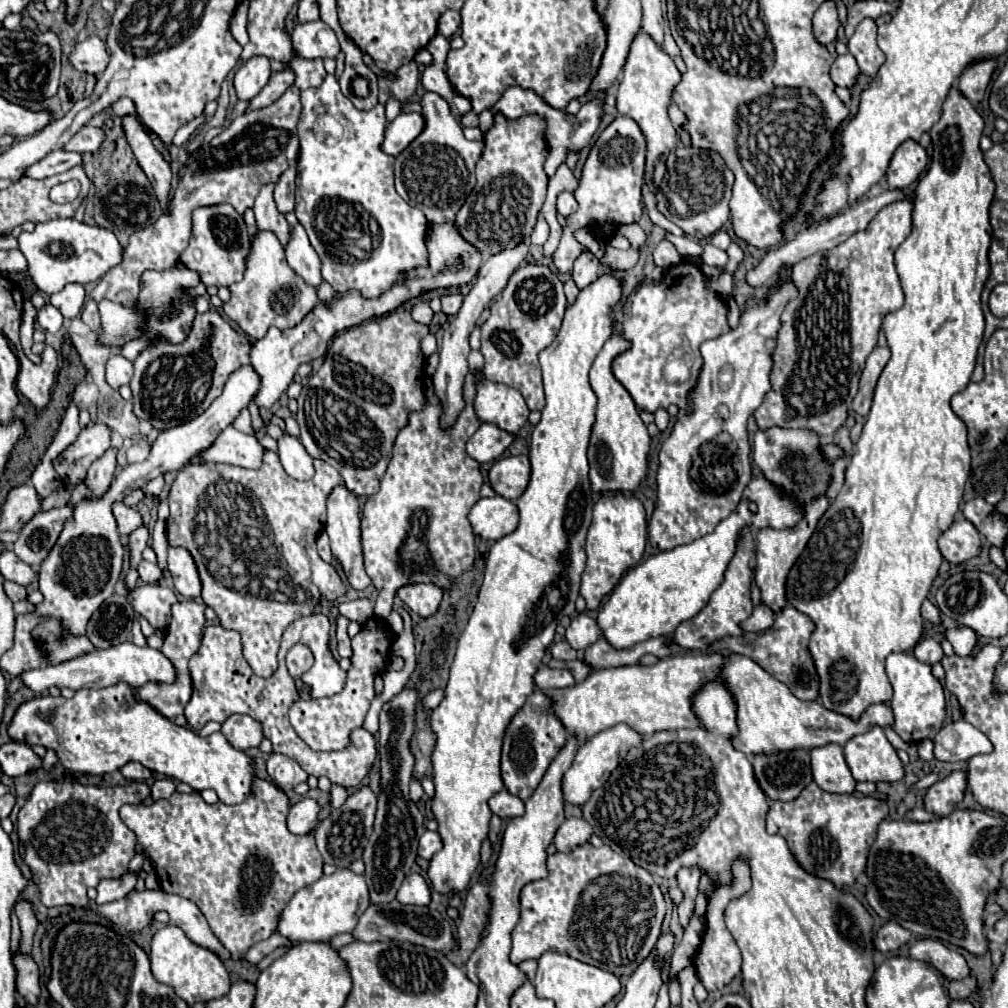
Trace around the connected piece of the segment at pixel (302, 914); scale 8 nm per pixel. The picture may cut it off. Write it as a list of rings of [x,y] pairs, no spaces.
[[[351,868],[333,872],[331,876],[321,876],[315,884],[301,888],[291,902],[285,906],[277,932],[281,932],[291,942],[303,940],[329,940],[335,934],[353,932],[357,926],[359,914],[369,906],[369,892],[365,876],[355,874]]]

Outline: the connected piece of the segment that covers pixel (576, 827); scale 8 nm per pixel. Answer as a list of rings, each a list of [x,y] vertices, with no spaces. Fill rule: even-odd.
[[[567,818],[557,830],[553,838],[553,846],[559,852],[571,852],[575,846],[585,844],[591,834],[593,834],[593,828],[585,818]]]

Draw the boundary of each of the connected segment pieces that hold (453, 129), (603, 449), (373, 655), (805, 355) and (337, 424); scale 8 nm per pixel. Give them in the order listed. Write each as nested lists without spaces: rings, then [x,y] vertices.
[[[425,92],[423,100],[423,132],[395,158],[395,186],[403,200],[417,206],[429,220],[439,224],[453,220],[473,188],[473,170],[483,152],[483,142],[471,142],[463,136],[461,122],[451,118],[447,102],[437,94]]]
[[[615,328],[609,342],[603,346],[595,364],[591,368],[591,388],[599,398],[595,424],[589,442],[589,480],[593,492],[631,492],[635,494],[641,482],[647,476],[647,454],[651,446],[651,438],[647,426],[639,418],[639,410],[627,390],[615,380],[611,374],[611,360],[627,350],[629,342],[621,336],[621,330]]]
[[[375,618],[375,632],[361,632],[351,638],[353,656],[351,668],[347,670],[347,684],[345,688],[331,696],[319,700],[301,700],[291,706],[289,718],[291,726],[299,734],[299,738],[313,750],[319,752],[337,752],[345,750],[351,744],[351,734],[363,726],[365,714],[375,697],[374,680],[377,674],[385,672],[391,660],[391,642],[397,640],[397,634],[391,632],[387,622]]]
[[[909,200],[887,204],[877,212],[877,216],[863,232],[855,232],[851,238],[827,252],[817,252],[809,258],[803,258],[801,262],[791,266],[789,276],[781,276],[779,284],[767,286],[767,298],[771,298],[779,290],[779,286],[787,282],[797,288],[797,296],[785,306],[781,314],[781,330],[771,354],[771,390],[765,394],[763,404],[753,412],[759,430],[767,430],[771,426],[779,426],[785,430],[801,428],[817,434],[821,440],[827,440],[845,424],[853,396],[859,388],[865,360],[877,346],[881,320],[885,314],[895,312],[903,306],[903,292],[893,254],[897,246],[911,234],[911,212],[913,204]]]
[[[407,310],[393,312],[383,318],[353,326],[333,338],[323,366],[317,374],[311,374],[303,386],[303,394],[297,398],[299,412],[297,422],[301,426],[301,444],[313,458],[321,458],[335,466],[343,476],[345,486],[355,496],[371,496],[379,490],[379,480],[385,474],[391,460],[391,448],[397,432],[407,424],[407,414],[419,410],[425,404],[423,396],[423,364],[419,342],[429,334],[427,326],[413,322]]]

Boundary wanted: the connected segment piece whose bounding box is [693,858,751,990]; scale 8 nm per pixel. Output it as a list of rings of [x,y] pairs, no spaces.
[[[745,858],[733,860],[731,872],[733,872],[731,882],[717,886],[717,888],[711,892],[709,900],[707,900],[705,934],[703,934],[701,944],[699,944],[699,948],[697,948],[695,956],[693,956],[695,972],[697,972],[699,980],[703,982],[703,986],[705,986],[707,990],[721,990],[721,988],[727,986],[737,974],[741,974],[741,952],[739,952],[739,948],[733,944],[733,938],[731,938],[729,932],[727,932],[727,926],[725,926],[725,920],[723,920],[723,912],[725,912],[729,900],[735,900],[735,898],[743,896],[743,894],[749,892],[749,888],[751,888],[751,872],[749,872],[747,860],[745,860]]]

